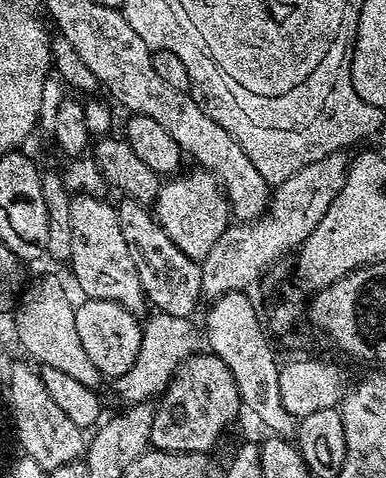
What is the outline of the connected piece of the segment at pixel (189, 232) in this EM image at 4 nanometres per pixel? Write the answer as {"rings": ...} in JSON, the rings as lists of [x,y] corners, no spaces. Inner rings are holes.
{"rings":[[[194,167],[191,170],[191,173],[171,176],[167,180],[170,182],[167,185],[165,182],[159,188],[152,213],[160,228],[176,243],[180,251],[198,263],[208,255],[208,251],[212,251],[216,239],[224,235],[231,224],[232,214],[230,204],[226,202],[226,197],[218,186],[218,180],[205,169]]]}

